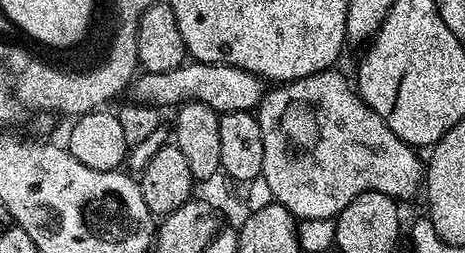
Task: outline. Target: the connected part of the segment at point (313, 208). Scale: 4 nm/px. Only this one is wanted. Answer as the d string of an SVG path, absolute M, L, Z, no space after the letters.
M332 67L302 77L296 81L276 84L264 92L259 102L257 116L261 127L261 139L265 143L265 159L262 176L269 183L274 200L291 212L297 219L332 220L338 217L357 195L372 189L394 197L400 203L411 201L420 196L425 185L425 161L419 158L412 146L391 130L363 102L358 88L353 87Z

